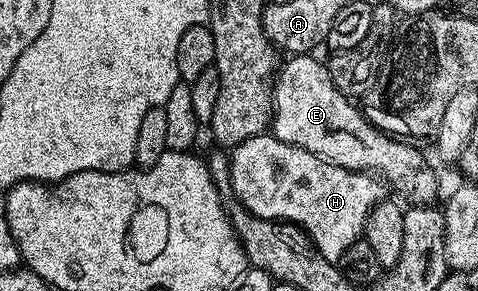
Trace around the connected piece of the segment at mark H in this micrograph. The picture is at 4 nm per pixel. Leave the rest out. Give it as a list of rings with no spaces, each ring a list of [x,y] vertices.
[[[273,133],[254,135],[238,144],[229,152],[228,166],[232,193],[237,202],[243,203],[252,214],[259,215],[261,219],[295,223],[314,242],[318,252],[332,264],[337,264],[344,251],[363,238],[370,214],[384,199],[382,187],[374,180],[377,178],[373,174],[349,171],[329,163],[308,149],[280,141]]]

